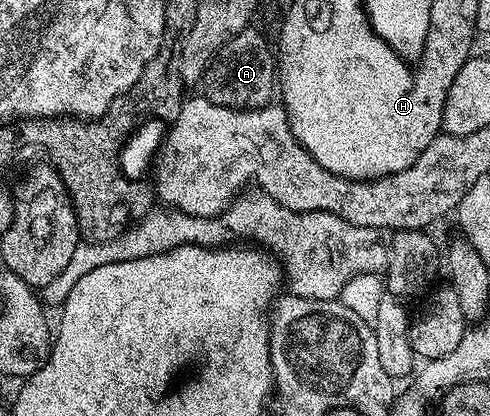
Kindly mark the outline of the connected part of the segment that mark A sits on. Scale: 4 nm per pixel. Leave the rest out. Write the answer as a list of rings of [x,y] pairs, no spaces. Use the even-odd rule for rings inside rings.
[[[249,25],[220,48],[219,58],[208,68],[202,83],[208,86],[206,98],[214,101],[214,105],[233,107],[235,111],[269,106],[273,102],[272,91],[274,95],[278,87],[277,52],[256,25]]]

